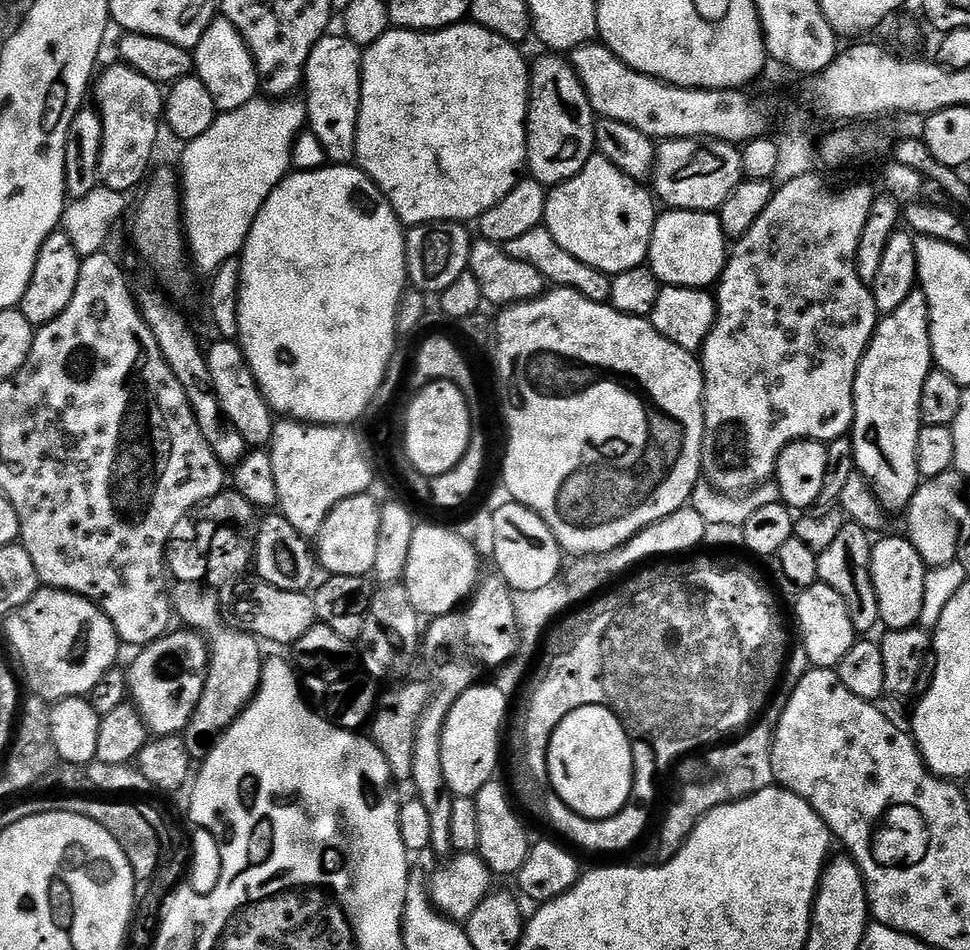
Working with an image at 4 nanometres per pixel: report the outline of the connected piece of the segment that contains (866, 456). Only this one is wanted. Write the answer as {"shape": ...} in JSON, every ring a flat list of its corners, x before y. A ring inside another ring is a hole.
{"shape":[[914,290,906,298,906,302,898,306,898,310,887,313,877,323,876,332,868,344,868,349,864,352,854,382,856,417,852,423,850,435,856,455,856,467,868,479,876,501,888,514,903,513,922,483,916,461,918,434,922,427,920,403,922,402,922,386,933,367,932,339,928,333,928,300,923,292]]}

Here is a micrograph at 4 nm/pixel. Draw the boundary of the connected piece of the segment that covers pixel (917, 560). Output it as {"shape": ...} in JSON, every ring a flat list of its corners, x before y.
{"shape":[[903,535,877,539,872,545,872,581,878,598,880,624,885,629,901,632,919,625,923,595,929,569,922,562,918,550]]}

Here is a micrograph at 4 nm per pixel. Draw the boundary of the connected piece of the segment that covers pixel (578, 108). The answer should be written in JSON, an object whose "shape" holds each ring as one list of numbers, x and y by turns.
{"shape":[[547,55,530,68,526,168,539,184,555,186,577,176,594,155,598,117,571,63,563,55]]}

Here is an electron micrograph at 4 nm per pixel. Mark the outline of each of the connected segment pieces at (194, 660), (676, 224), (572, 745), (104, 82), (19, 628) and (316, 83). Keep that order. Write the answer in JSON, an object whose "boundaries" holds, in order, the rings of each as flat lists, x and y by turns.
{"boundaries":[[[169,631,152,644,143,645,133,662,132,668,127,669,128,691,134,706,139,709,144,725,148,727,153,737,175,736,183,733,190,722,194,707,194,694,199,694,204,688,208,677,208,661,210,659,210,645,203,635,196,632]],[[664,210,656,217,647,263,661,285,708,290,719,281,729,255,730,241,716,212]],[[582,706,554,730,548,747,548,779,555,795,571,812,589,820,608,820,624,809,632,796,633,741,624,724,609,708]],[[116,62,113,68,97,75,94,80,94,96,102,122,102,150,100,151,100,184,110,190,131,193,131,188,139,189,149,175,148,163,152,160,152,151,156,148,156,139,162,132,162,117,164,115,165,93,161,85,154,83,150,78,138,74,130,65]],[[41,587,20,609,7,617,8,640,24,667,24,676,33,693,42,699,55,702,68,700,71,696,87,697,104,680,111,668,117,667,116,655,122,649,122,641,116,635,114,626,106,614,94,602,73,592,63,592,57,588]],[[326,34,310,50,310,58,304,67,302,99,308,109,307,127,322,142,329,161,336,166,348,166,356,158,356,135,360,113,360,65,362,50,343,34]]]}

